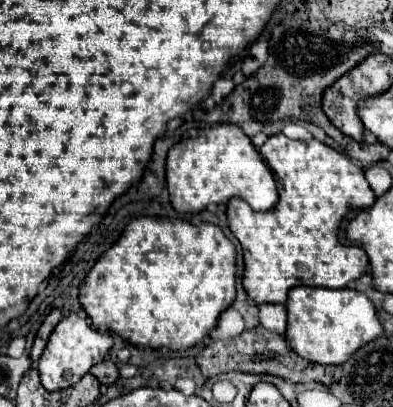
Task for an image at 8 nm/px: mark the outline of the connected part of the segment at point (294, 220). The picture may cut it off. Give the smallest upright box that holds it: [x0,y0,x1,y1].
[228,133,376,303]

